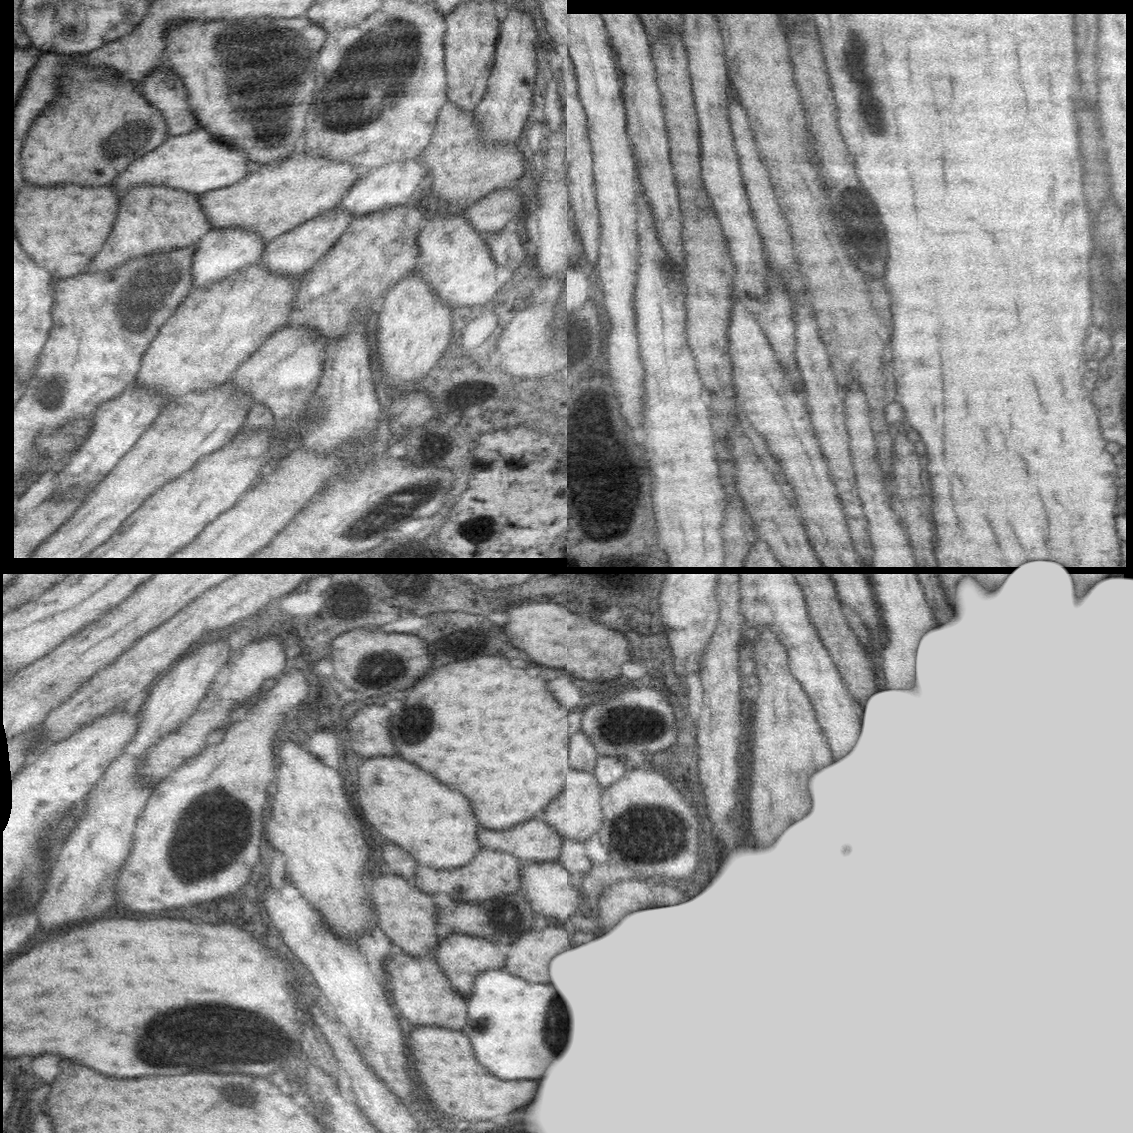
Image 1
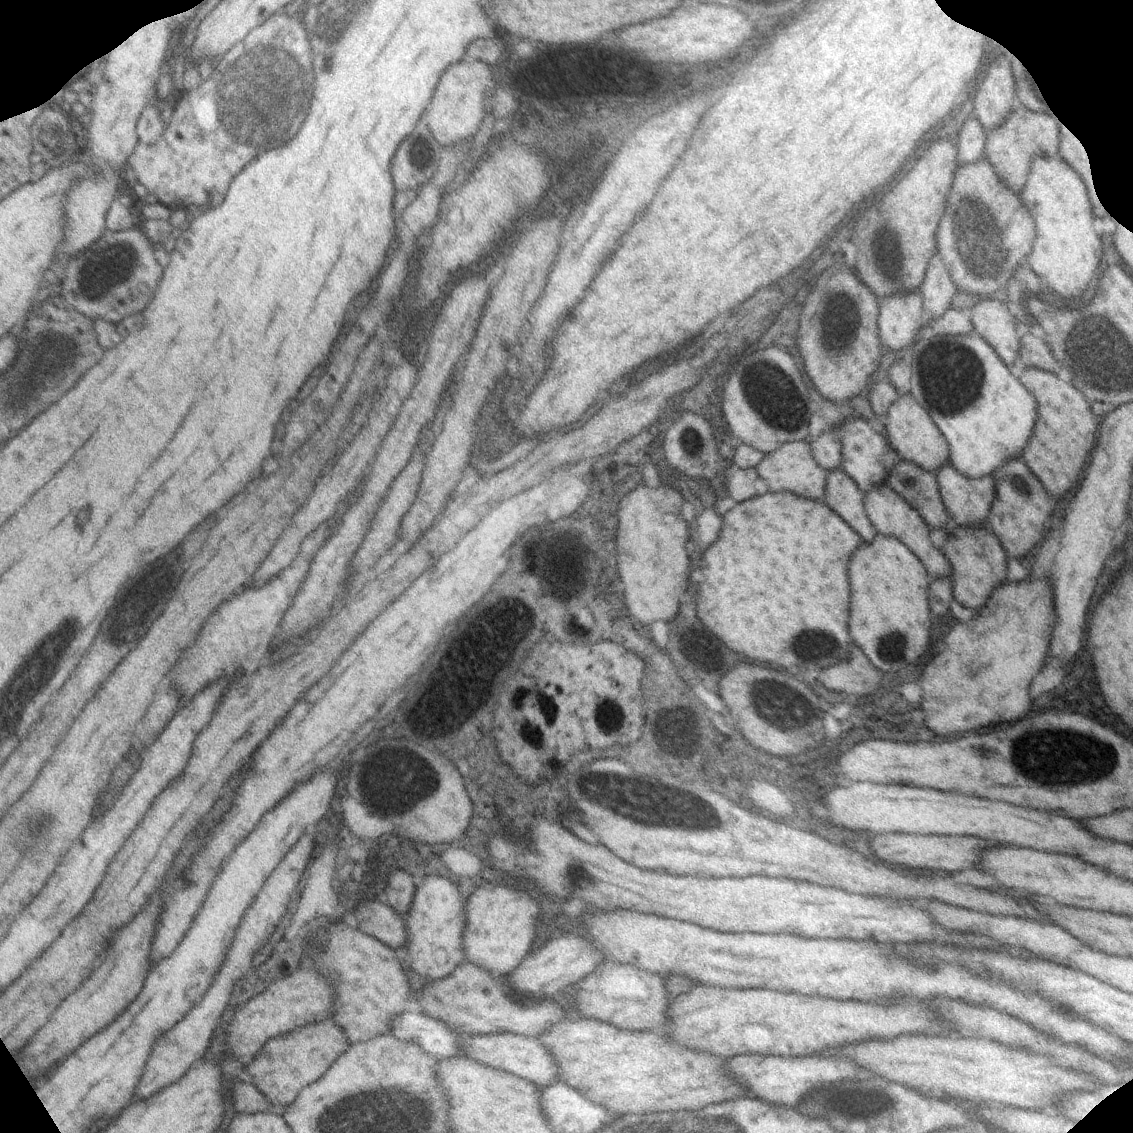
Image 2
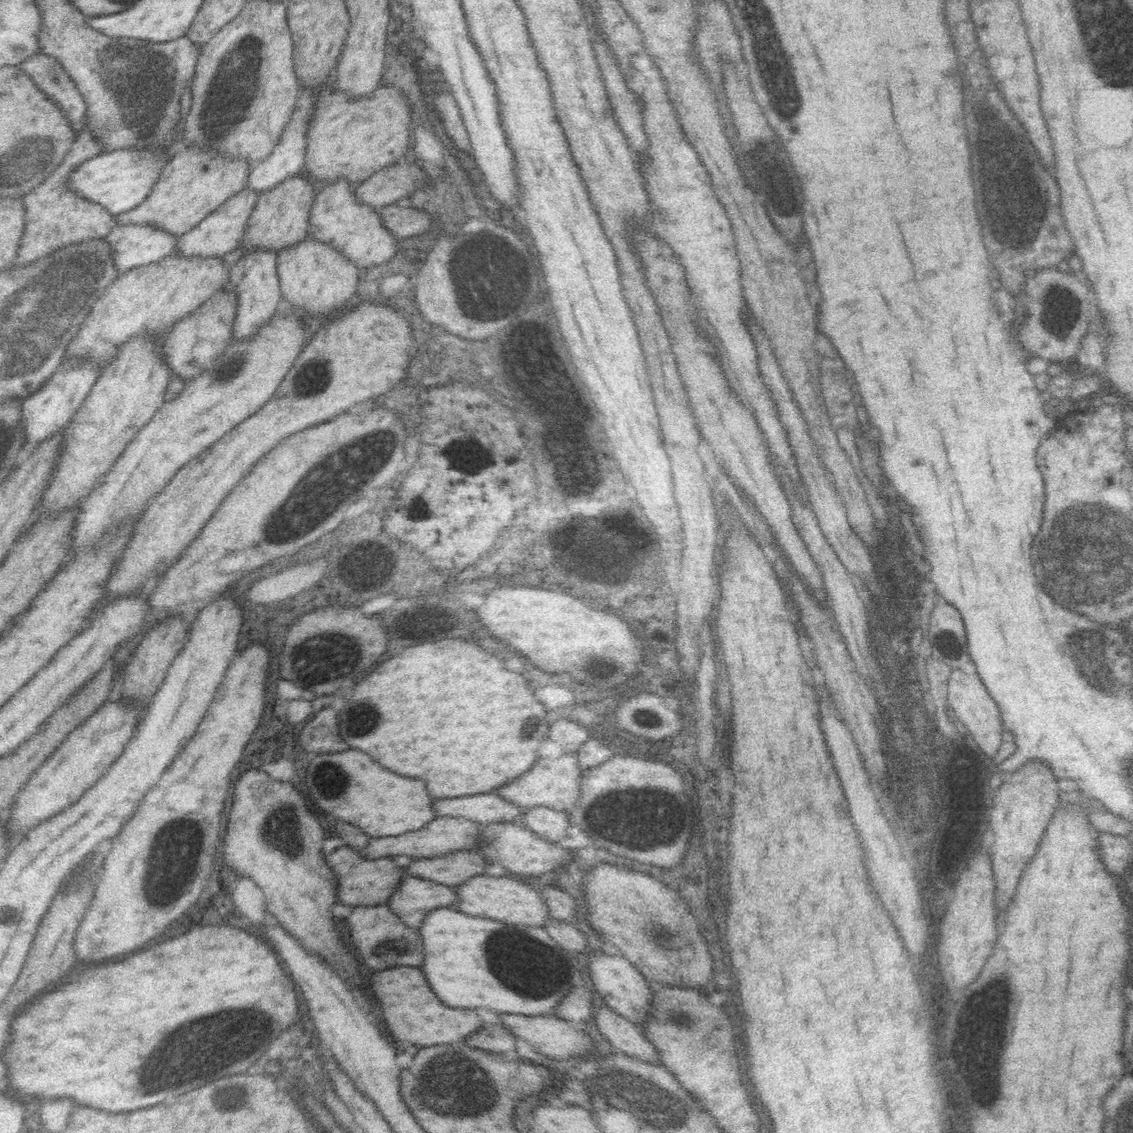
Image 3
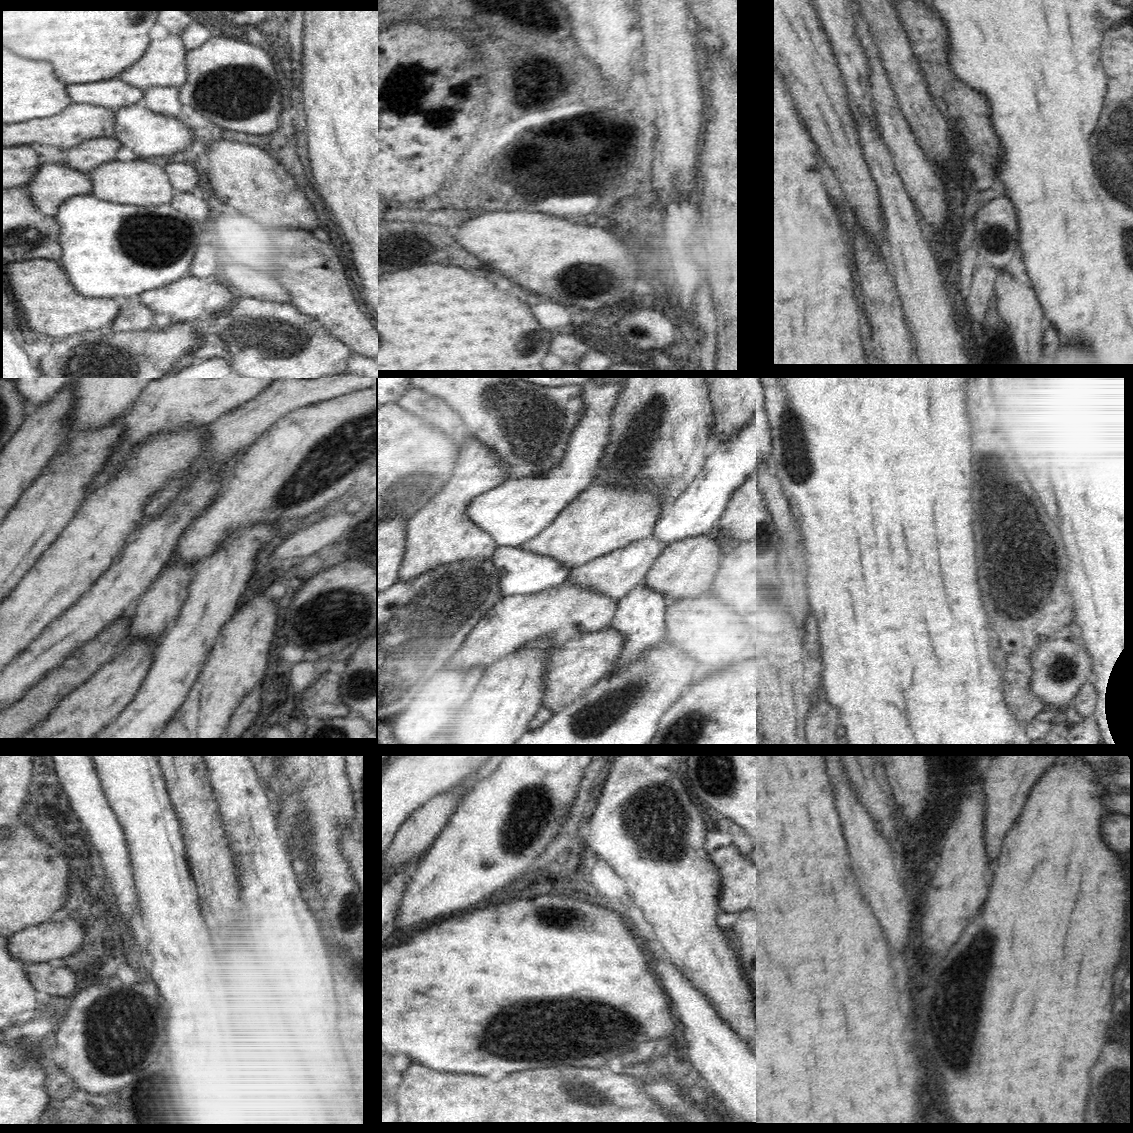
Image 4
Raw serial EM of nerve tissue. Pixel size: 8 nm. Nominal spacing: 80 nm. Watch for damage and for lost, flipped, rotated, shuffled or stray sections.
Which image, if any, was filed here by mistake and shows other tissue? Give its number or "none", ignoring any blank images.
none

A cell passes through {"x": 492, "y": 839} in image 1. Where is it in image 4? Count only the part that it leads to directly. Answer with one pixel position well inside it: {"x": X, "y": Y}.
{"x": 110, "y": 94}

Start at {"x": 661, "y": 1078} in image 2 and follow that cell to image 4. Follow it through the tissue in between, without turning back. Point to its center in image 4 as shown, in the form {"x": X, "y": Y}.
{"x": 518, "y": 621}

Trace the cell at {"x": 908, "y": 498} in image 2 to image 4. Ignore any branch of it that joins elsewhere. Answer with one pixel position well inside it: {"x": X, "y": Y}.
{"x": 92, "y": 152}

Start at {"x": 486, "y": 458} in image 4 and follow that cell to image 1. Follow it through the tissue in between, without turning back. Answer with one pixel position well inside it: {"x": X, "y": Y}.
{"x": 153, "y": 220}

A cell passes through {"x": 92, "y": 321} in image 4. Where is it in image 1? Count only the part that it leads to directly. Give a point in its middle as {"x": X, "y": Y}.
{"x": 455, "y": 1087}

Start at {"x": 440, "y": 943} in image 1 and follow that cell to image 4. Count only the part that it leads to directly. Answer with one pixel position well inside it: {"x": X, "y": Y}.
{"x": 53, "y": 184}

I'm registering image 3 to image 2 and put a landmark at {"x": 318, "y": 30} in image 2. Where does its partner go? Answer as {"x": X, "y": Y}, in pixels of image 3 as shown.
{"x": 1102, "y": 633}

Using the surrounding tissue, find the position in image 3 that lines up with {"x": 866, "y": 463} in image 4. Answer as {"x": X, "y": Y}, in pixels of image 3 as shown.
{"x": 854, "y": 98}

